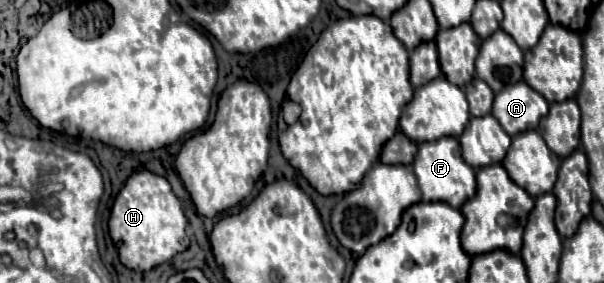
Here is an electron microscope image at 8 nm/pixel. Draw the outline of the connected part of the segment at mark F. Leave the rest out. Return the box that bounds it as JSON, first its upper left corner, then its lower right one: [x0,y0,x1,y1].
[413,137,477,209]

